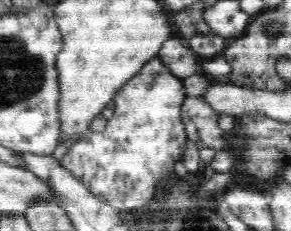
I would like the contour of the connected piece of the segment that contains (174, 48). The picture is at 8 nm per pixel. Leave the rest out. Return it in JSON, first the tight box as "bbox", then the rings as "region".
{"bbox":[158,35,203,79],"region":[[[177,35],[165,40],[158,57],[180,79],[203,73],[200,68],[200,58],[189,48],[186,41]]]}

